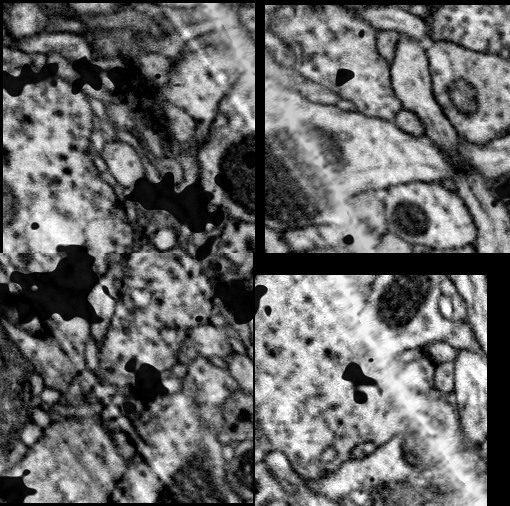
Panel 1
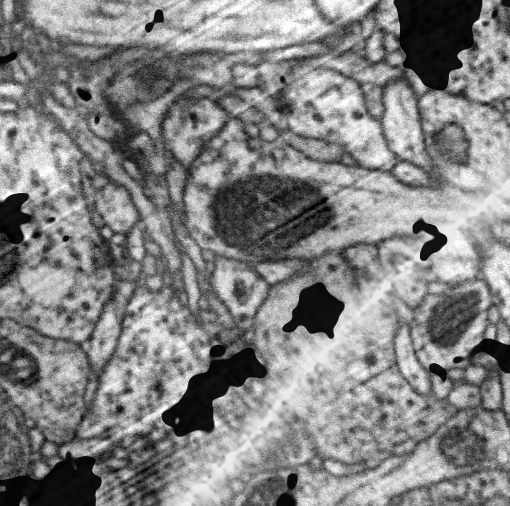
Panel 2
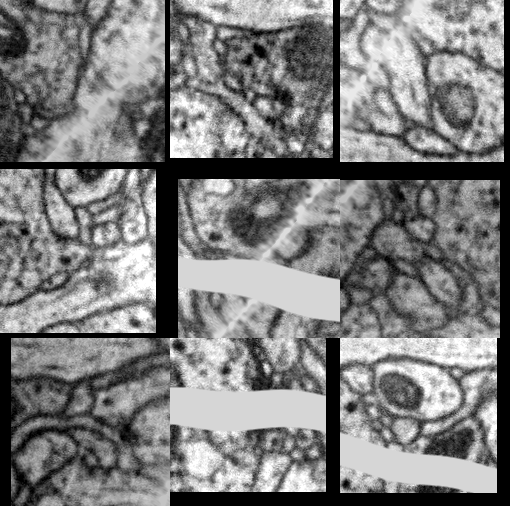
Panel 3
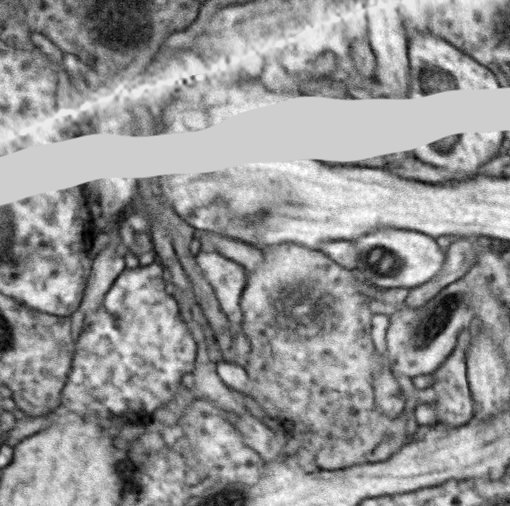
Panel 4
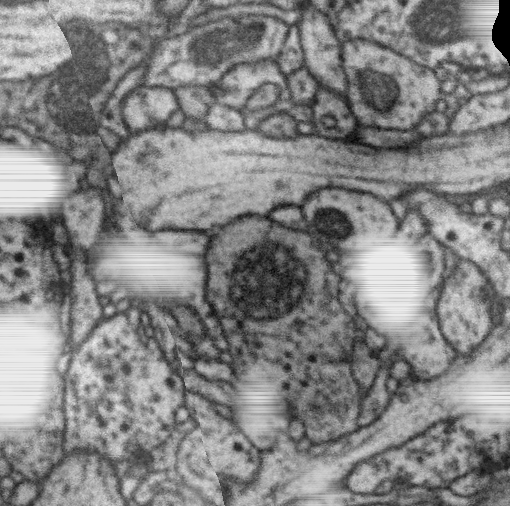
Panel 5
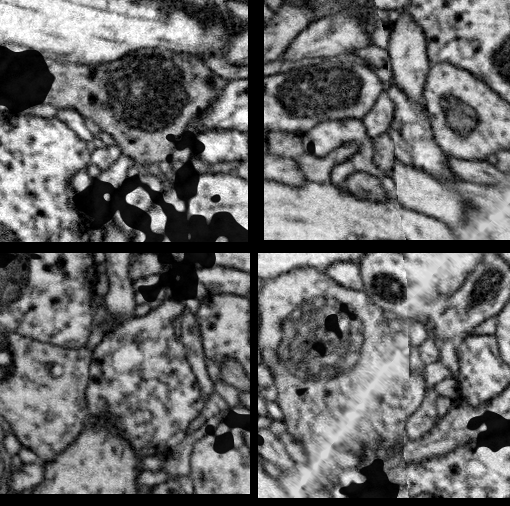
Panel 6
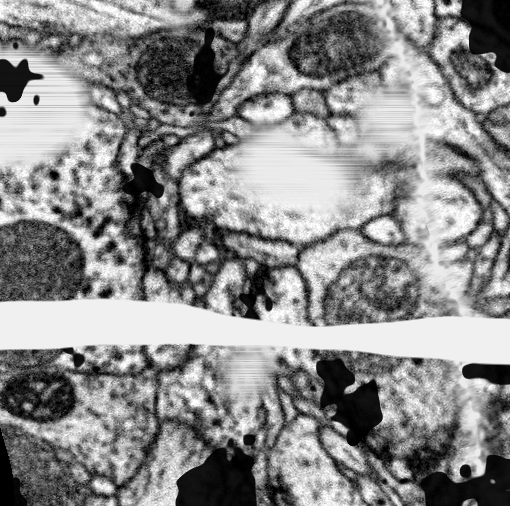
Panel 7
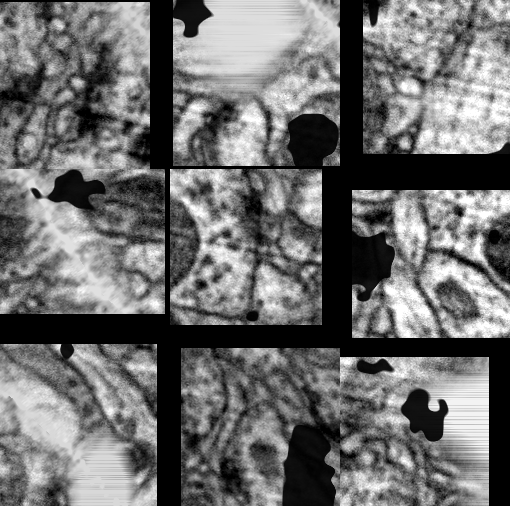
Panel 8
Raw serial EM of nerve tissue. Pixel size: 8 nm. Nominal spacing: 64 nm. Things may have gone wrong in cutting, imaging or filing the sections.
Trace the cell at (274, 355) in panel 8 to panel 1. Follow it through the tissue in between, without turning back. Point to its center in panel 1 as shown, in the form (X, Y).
(249, 246)

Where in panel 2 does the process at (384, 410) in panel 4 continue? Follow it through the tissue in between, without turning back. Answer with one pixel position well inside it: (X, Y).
(413, 374)

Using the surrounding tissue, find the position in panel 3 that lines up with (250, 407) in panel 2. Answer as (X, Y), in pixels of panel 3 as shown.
(416, 245)

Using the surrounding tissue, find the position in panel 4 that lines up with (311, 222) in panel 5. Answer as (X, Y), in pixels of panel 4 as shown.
(355, 257)

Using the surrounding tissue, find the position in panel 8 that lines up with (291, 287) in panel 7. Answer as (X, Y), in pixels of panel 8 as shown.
(253, 119)

